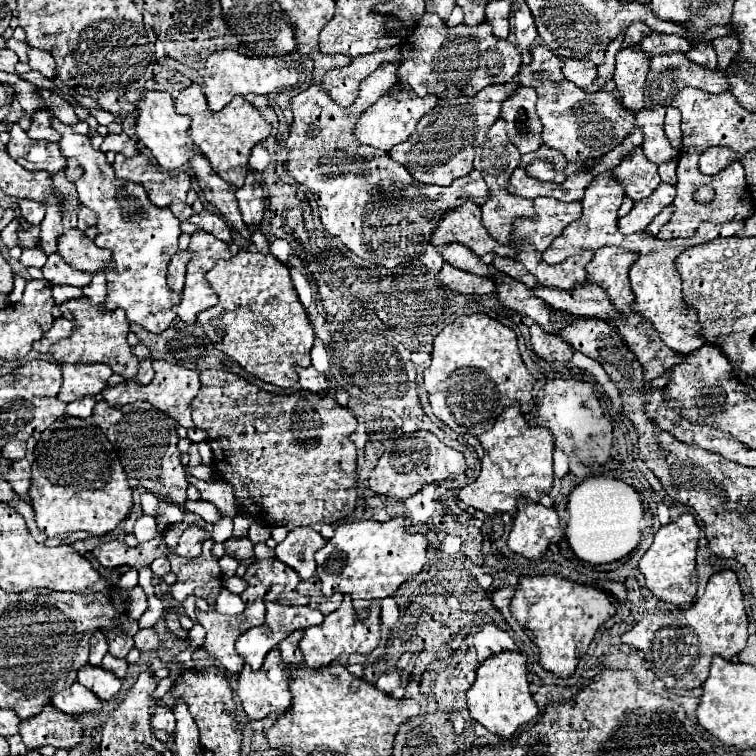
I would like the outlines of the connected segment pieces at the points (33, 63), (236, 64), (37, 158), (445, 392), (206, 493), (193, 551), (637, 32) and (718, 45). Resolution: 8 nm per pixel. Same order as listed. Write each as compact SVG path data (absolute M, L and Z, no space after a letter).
M29 47L28 57L31 69L39 70L47 78L55 78L55 60L47 50Z
M221 50L207 58L205 72L203 72L203 90L207 96L207 104L213 112L225 108L235 94L271 94L271 92L283 92L287 88L293 88L299 82L299 72L289 68L281 58L267 56L267 58L249 58L243 54L237 54L235 50Z
M11 124L11 140L7 144L7 152L27 170L63 170L65 158L57 142L37 142L27 136L27 132L19 124Z
M463 314L453 324L445 326L433 340L431 366L423 372L423 384L429 392L433 414L455 432L473 436L481 436L483 432L487 432L505 406L519 404L521 412L529 412L535 406L531 396L533 382L535 380L531 372L525 368L521 360L515 332L503 326L501 322L489 318L487 314Z
M187 474L187 480L191 484L195 484L195 488L201 492L201 500L213 502L223 516L233 518L233 516L239 514L237 498L235 498L235 488L229 482L225 482L225 480L203 482L203 480L197 480L197 478L193 478L189 474Z
M191 524L185 530L185 536L177 544L177 554L185 558L197 558L201 554L203 540L205 540L205 530L199 528L197 524Z
M633 22L633 24L629 24L629 28L625 30L623 46L639 44L639 40L641 40L643 36L647 36L649 32L651 32L651 28L647 28L647 24L643 24L643 22Z
M735 36L715 38L711 44L713 44L715 52L717 52L717 68L719 70L725 70L731 64L731 60L735 58L735 54L739 52L739 48L741 48L741 44L739 44L739 40Z

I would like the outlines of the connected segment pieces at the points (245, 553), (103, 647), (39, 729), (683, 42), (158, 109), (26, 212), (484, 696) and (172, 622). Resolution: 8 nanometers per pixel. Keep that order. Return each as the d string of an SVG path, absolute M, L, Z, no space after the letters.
M229 538L225 542L225 550L227 554L239 558L239 562L253 558L253 542L249 538Z
M99 632L95 636L97 642L91 644L91 656L89 656L89 664L93 666L101 666L101 658L107 654L107 642L105 642L105 636Z
M47 704L47 708L43 708L37 716L21 722L19 734L29 750L37 750L45 744L69 750L81 742L83 726L77 718L67 716Z
M651 32L645 42L641 42L641 50L655 56L659 52L673 52L673 50L681 50L687 52L691 48L691 42L687 38L679 38L679 36L667 36L667 34L659 34L659 32Z
M129 90L129 92L125 92L125 98L131 104L135 104L135 108L137 108L135 134L151 150L157 164L169 172L185 166L187 160L193 156L193 152L197 152L197 150L191 150L191 146L193 146L193 140L189 136L191 118L175 112L171 94L163 92L163 90Z
M19 198L17 200L19 204L19 210L21 210L21 216L31 222L31 224L41 224L43 220L43 204L37 202L37 200L29 200L29 198Z
M499 652L483 660L477 668L477 678L467 690L467 704L471 718L485 726L499 738L509 738L521 724L531 722L539 708L527 686L527 654L525 652Z
M169 610L169 612L165 614L165 622L167 622L169 630L171 630L171 632L175 632L179 638L185 638L185 636L187 636L187 630L183 630L183 628L181 628L179 618L177 618L177 614L175 614L175 612L171 612L171 610Z

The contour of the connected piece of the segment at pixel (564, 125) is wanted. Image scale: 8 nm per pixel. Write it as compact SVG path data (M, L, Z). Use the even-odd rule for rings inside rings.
M537 46L531 50L531 64L527 68L519 70L519 84L535 88L539 100L537 100L537 116L543 124L543 144L549 148L555 148L563 152L567 158L567 168L563 172L553 172L551 164L547 160L535 160L529 164L529 174L539 178L539 180L549 180L549 182L563 182L567 176L575 174L581 170L583 162L593 162L599 160L603 154L613 150L617 144L623 142L623 138L635 128L643 128L643 152L651 162L667 162L671 158L677 158L677 150L671 148L665 132L663 132L663 116L665 108L649 110L643 108L641 112L629 112L623 102L607 90L599 90L593 94L583 92L583 88L575 86L563 76L561 70L563 60L559 60L549 48Z

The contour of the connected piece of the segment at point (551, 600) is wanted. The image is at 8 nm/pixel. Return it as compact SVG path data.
M559 574L523 576L511 598L511 614L521 626L533 632L533 642L541 654L539 664L557 676L571 676L597 628L615 614L615 606L603 590L571 582Z

